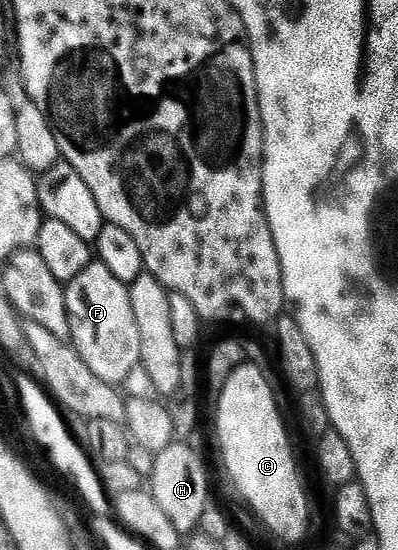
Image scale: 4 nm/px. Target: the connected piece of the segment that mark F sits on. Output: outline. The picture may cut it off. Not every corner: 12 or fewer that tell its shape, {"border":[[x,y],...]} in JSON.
{"border":[[100,260],[65,286],[71,345],[110,384],[138,369],[129,286]]}

